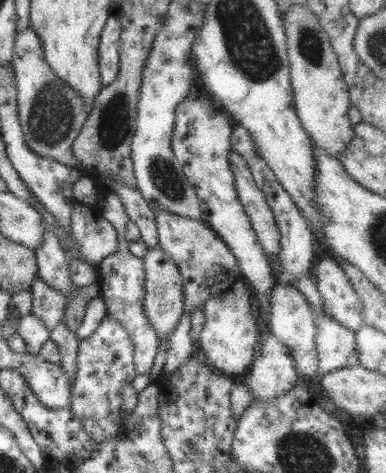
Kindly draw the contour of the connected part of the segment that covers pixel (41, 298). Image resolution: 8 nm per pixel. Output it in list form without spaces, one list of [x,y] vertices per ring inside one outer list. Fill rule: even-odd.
[[[38,275],[28,291],[33,295],[31,313],[42,319],[44,326],[52,332],[57,323],[63,321],[67,306],[65,294],[48,285]]]

